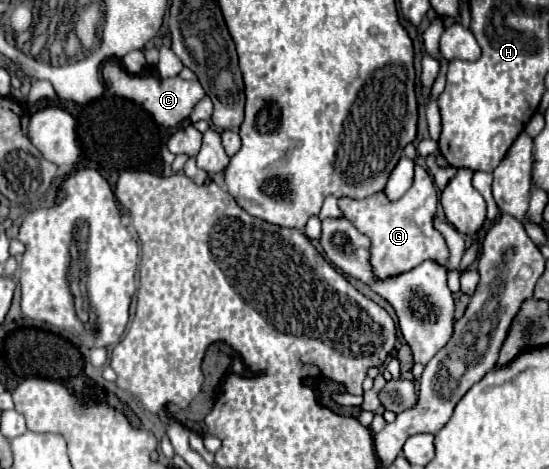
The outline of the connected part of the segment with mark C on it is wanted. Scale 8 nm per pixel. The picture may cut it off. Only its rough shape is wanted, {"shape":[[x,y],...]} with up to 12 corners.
{"shape":[[101,67],[106,90],[144,106],[164,128],[178,126],[204,98],[198,80]]}

